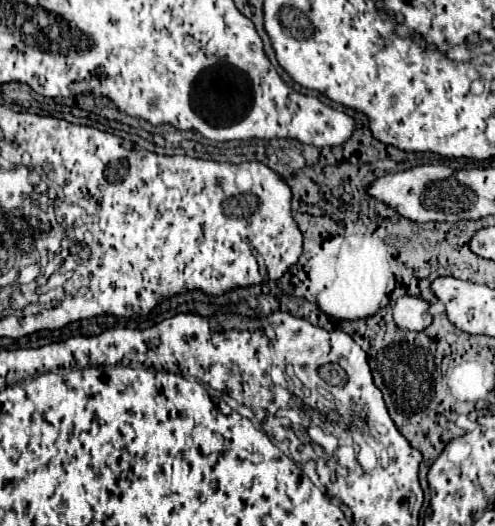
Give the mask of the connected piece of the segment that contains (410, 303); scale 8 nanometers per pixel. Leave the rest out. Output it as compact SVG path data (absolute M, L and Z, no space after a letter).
M399 297L393 305L393 319L397 327L403 327L407 331L423 331L431 325L431 313L429 303L421 297Z

